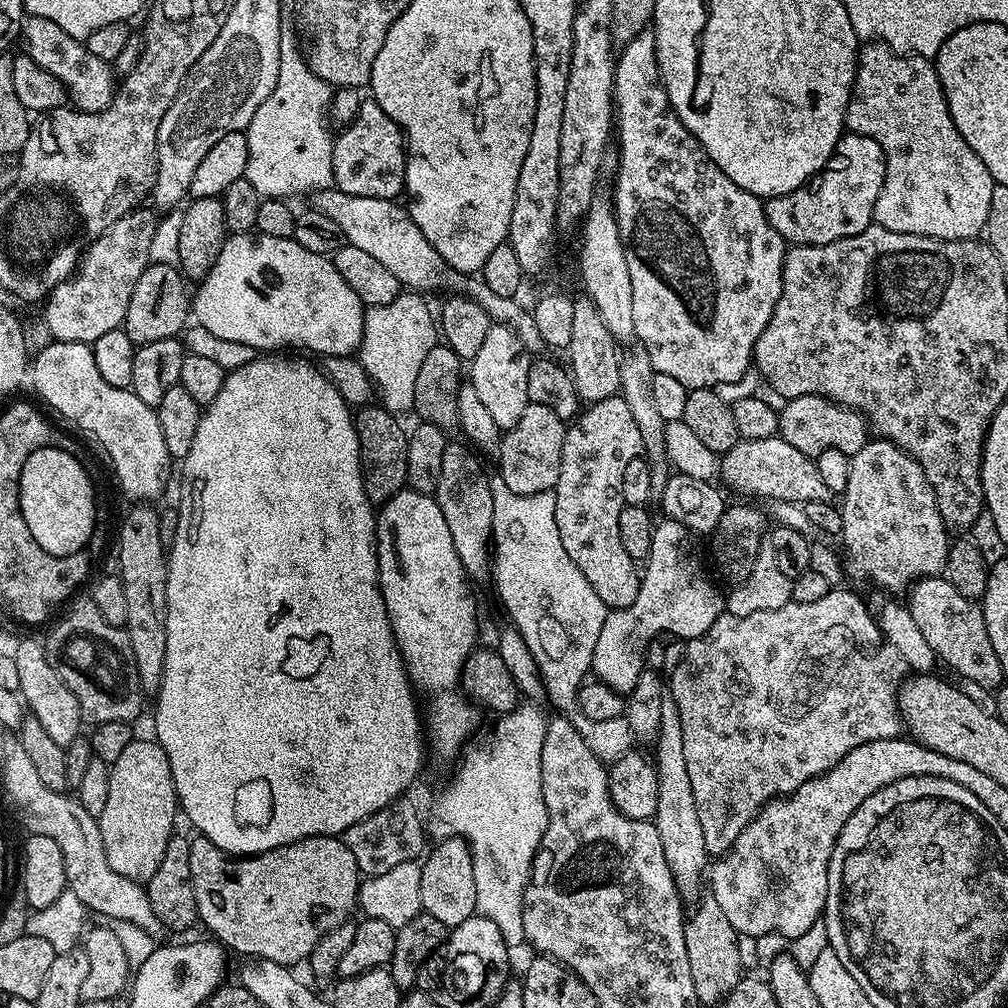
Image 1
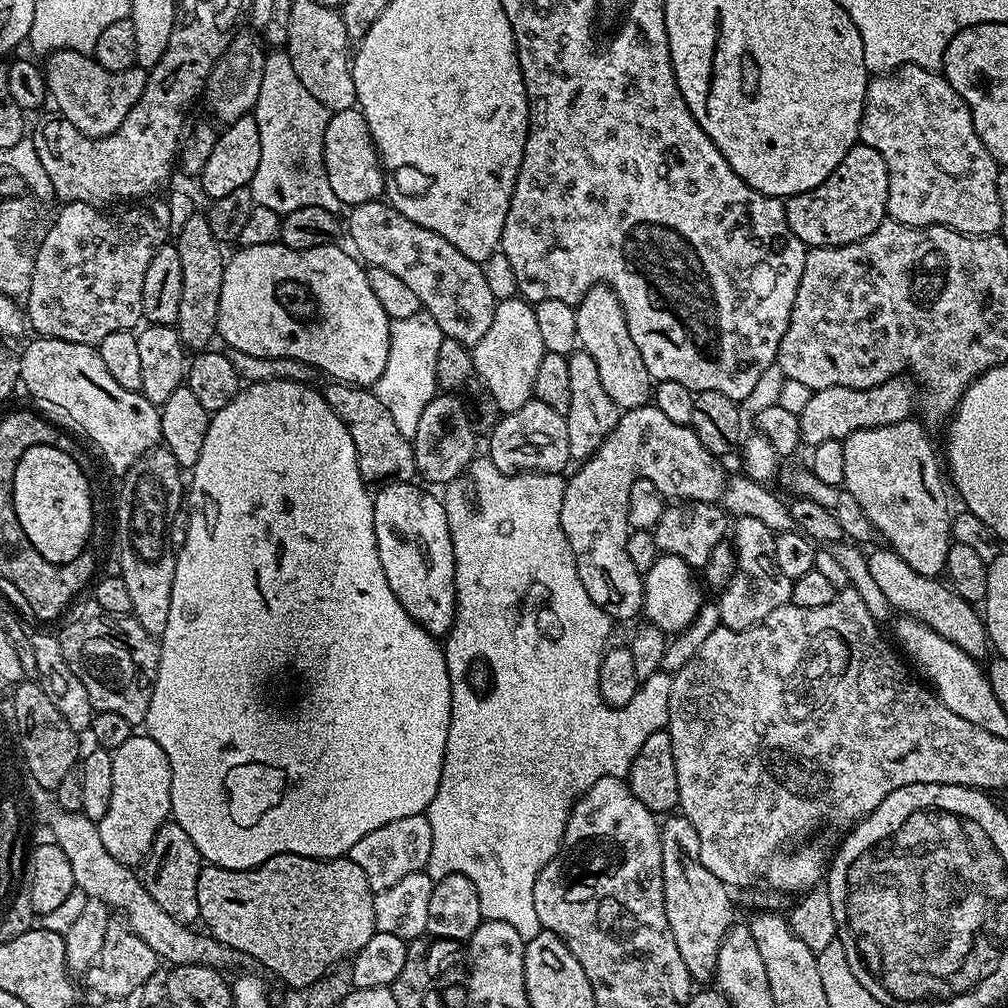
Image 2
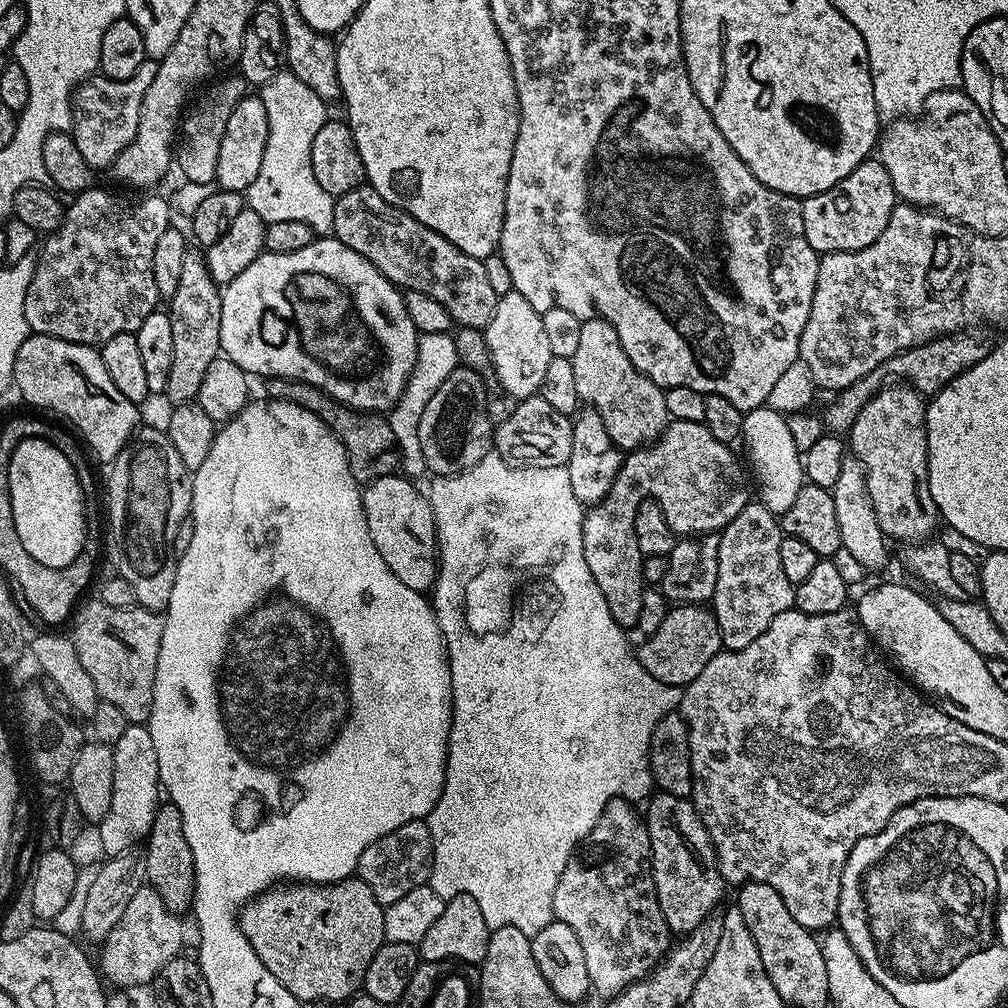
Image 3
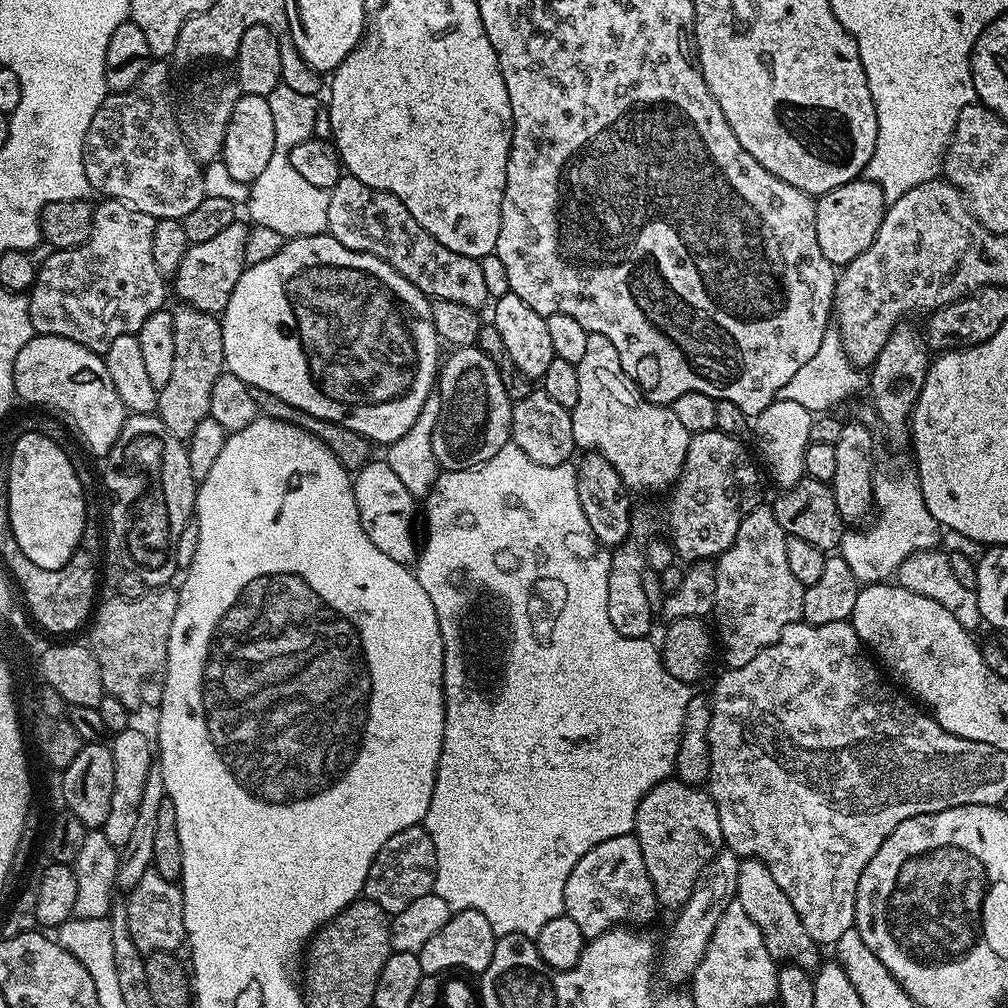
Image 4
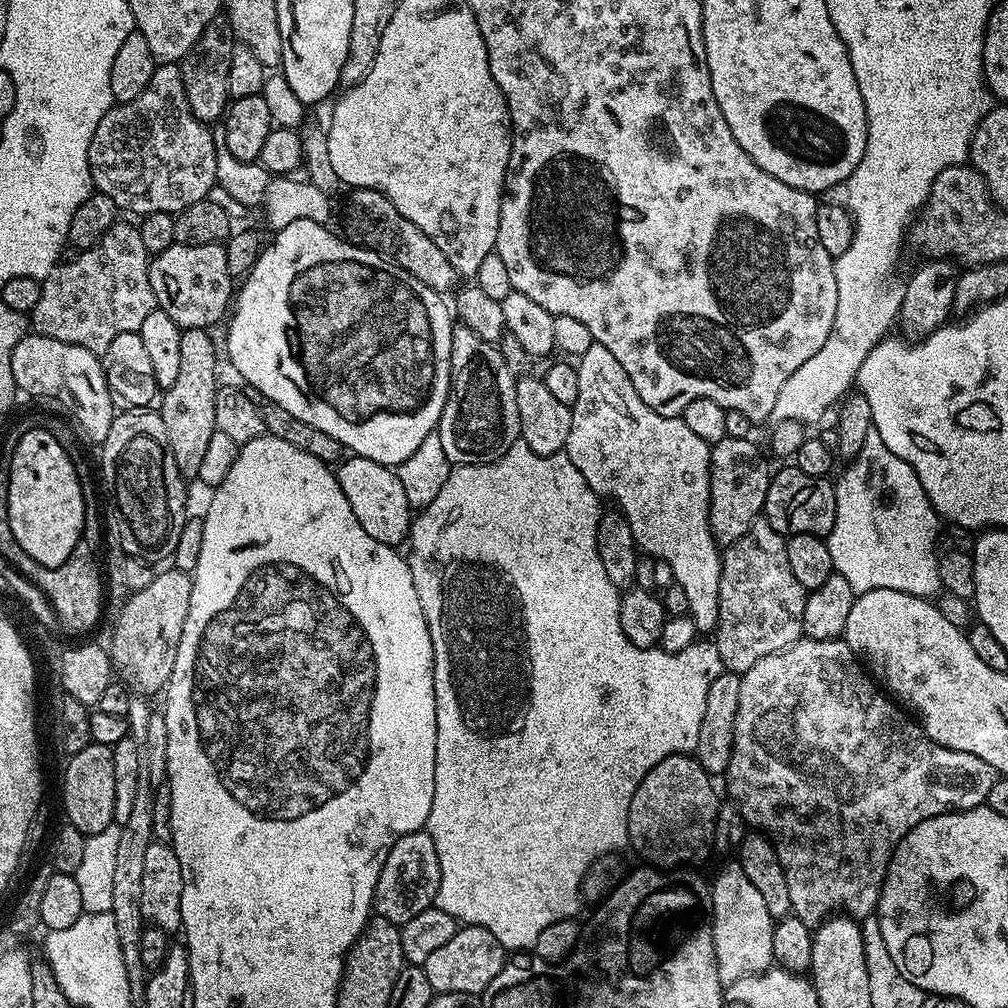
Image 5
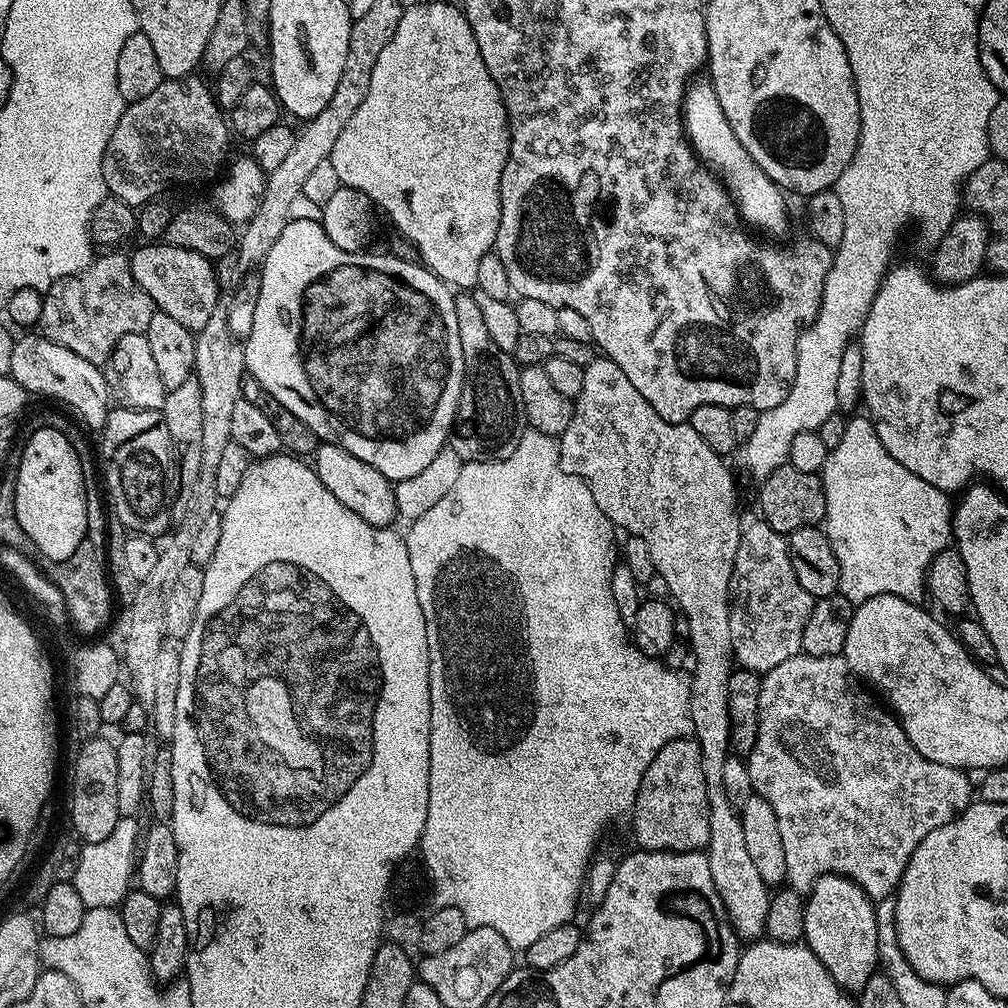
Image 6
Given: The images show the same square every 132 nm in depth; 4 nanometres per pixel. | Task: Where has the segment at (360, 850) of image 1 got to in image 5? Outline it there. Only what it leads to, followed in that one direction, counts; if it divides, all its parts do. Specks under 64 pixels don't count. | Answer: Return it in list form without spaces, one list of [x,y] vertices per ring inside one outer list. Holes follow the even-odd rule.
[[[426,830],[404,835],[391,847],[378,876],[372,899],[373,913],[394,925],[402,925],[435,903],[441,884],[441,866],[433,839]]]

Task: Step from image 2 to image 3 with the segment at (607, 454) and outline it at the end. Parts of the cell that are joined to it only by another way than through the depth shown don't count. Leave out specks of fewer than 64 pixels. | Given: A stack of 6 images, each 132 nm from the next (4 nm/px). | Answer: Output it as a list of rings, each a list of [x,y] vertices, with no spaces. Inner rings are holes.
[[[672,420],[659,440],[629,451],[623,457],[620,473],[614,478],[609,493],[603,501],[591,505],[585,511],[582,548],[586,554],[586,564],[590,566],[590,574],[594,574],[594,582],[598,582],[598,590],[602,590],[602,598],[606,598],[606,606],[610,606],[614,622],[618,622],[621,628],[635,629],[640,623],[642,614],[642,594],[646,587],[644,556],[638,548],[634,528],[635,515],[640,504],[649,498],[661,504],[668,526],[676,536],[686,538],[719,533],[731,520],[738,518],[740,511],[750,502],[748,496],[750,480],[746,475],[745,465],[741,457],[732,456],[732,452],[733,449],[727,444],[718,442],[703,423]]]

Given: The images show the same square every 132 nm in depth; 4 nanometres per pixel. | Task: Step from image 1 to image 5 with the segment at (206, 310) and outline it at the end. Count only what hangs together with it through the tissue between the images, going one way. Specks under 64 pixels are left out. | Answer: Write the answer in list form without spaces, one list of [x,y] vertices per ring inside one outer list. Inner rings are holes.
[[[299,220],[290,222],[290,226],[279,229],[272,241],[263,245],[259,258],[243,279],[244,286],[239,287],[234,298],[234,311],[231,313],[230,328],[228,330],[228,360],[236,367],[236,372],[241,376],[243,383],[249,388],[258,390],[270,402],[278,402],[289,414],[294,414],[306,426],[314,426],[314,430],[323,430],[340,443],[341,449],[347,450],[353,456],[370,458],[370,462],[398,466],[426,442],[431,432],[440,427],[442,410],[446,406],[446,398],[450,390],[450,374],[452,363],[452,330],[454,316],[441,293],[430,290],[426,282],[418,282],[414,274],[402,270],[397,264],[371,252],[369,248],[362,248],[359,244],[352,243],[343,235],[331,232],[328,224],[319,224],[313,220]]]

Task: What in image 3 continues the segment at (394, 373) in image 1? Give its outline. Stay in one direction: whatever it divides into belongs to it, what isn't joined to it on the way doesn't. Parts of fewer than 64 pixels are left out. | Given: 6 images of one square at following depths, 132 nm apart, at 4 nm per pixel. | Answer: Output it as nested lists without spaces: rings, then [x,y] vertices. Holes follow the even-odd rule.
[[[448,332],[421,335],[418,342],[416,365],[410,374],[406,390],[400,395],[396,407],[386,416],[390,430],[394,430],[394,438],[400,447],[400,468],[405,477],[417,478],[416,476],[425,475],[422,442],[418,442],[418,422],[422,422],[422,410],[426,410],[430,398],[438,394],[438,386],[442,386],[442,382],[450,378],[450,374],[459,364],[460,359],[454,350],[454,335]]]

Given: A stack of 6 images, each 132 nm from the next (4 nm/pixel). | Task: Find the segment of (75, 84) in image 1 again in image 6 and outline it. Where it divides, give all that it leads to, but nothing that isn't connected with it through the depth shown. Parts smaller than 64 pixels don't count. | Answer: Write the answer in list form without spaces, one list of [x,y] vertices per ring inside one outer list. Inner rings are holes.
[[[199,75],[183,76],[177,80],[161,79],[158,90],[146,94],[138,102],[125,107],[104,155],[104,177],[111,195],[133,206],[157,199],[171,184],[196,184],[208,180],[220,168],[228,152],[230,124],[226,119],[211,87],[199,80]]]

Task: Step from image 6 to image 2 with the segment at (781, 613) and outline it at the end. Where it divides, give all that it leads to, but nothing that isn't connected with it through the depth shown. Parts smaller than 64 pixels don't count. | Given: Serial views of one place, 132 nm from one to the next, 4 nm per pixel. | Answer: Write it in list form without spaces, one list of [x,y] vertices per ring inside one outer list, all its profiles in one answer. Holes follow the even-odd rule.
[[[739,517],[730,532],[730,543],[736,549],[736,569],[730,582],[719,593],[720,623],[730,630],[746,630],[761,624],[778,606],[792,598],[792,580],[778,570],[774,562],[774,538],[770,526],[758,522],[758,518]]]

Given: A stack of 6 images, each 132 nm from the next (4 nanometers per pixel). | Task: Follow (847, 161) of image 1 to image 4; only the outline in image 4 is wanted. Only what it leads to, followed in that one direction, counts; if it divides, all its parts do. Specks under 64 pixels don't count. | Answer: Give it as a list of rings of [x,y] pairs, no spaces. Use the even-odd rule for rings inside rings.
[[[857,178],[830,190],[816,200],[816,229],[818,246],[833,266],[843,266],[858,258],[862,250],[874,242],[884,220],[886,201],[882,190],[873,180]]]

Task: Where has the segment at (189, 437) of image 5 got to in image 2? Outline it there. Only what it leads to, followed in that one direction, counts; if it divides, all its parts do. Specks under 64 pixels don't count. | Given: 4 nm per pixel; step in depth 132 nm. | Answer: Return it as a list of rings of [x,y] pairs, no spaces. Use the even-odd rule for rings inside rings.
[[[195,214],[187,219],[181,232],[174,236],[174,243],[178,250],[178,259],[182,261],[182,302],[178,302],[178,318],[175,327],[180,329],[180,337],[184,343],[185,349],[204,350],[209,347],[208,344],[217,335],[216,319],[220,313],[220,295],[224,287],[224,265],[226,263],[226,252],[223,252],[222,242],[214,238],[214,230],[210,230],[210,222],[207,215]]]

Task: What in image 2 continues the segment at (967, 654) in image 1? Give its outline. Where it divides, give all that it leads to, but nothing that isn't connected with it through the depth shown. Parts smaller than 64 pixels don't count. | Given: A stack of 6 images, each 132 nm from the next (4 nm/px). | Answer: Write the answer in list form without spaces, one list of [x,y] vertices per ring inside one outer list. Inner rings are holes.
[[[879,547],[872,553],[869,551],[865,555],[865,560],[878,590],[886,594],[889,609],[896,611],[897,608],[897,613],[914,617],[919,624],[930,626],[930,630],[946,638],[946,642],[954,642],[958,650],[970,654],[978,662],[983,661],[989,655],[987,652],[990,652],[988,625],[973,604],[958,598],[958,594],[953,592],[943,579],[914,570],[891,548]]]

